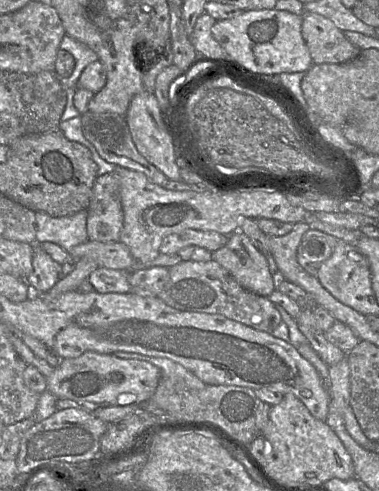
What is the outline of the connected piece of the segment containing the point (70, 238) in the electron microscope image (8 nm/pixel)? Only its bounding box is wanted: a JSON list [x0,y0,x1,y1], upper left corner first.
[36,210,89,252]

